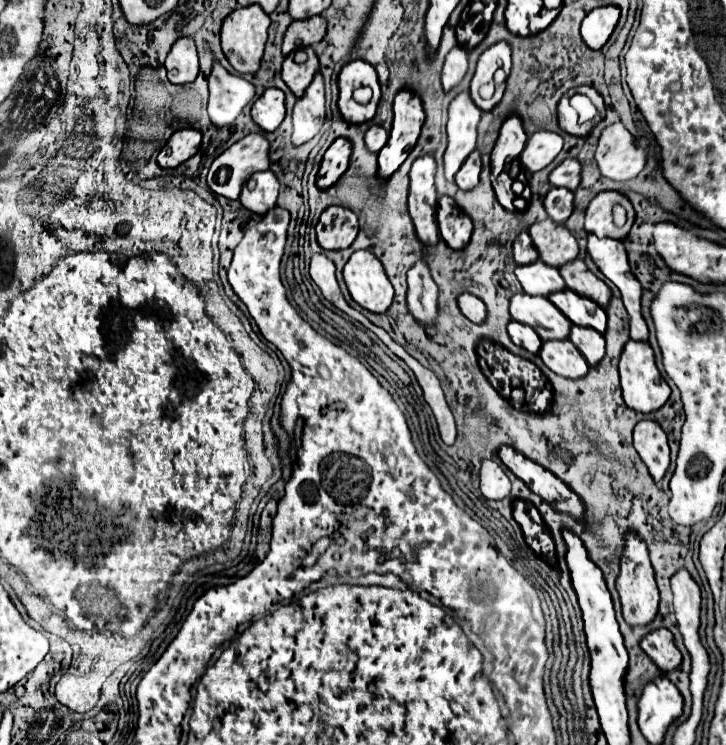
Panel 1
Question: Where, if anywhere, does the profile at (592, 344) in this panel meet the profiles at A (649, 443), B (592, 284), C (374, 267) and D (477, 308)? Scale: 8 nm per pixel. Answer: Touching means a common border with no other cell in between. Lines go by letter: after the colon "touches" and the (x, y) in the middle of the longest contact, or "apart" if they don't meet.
A: apart
B: apart
C: apart
D: apart

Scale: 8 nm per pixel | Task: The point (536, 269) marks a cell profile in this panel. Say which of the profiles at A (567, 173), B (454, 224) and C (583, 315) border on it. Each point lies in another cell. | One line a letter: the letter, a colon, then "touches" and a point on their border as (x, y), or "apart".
A: apart
B: apart
C: touches (557, 291)

